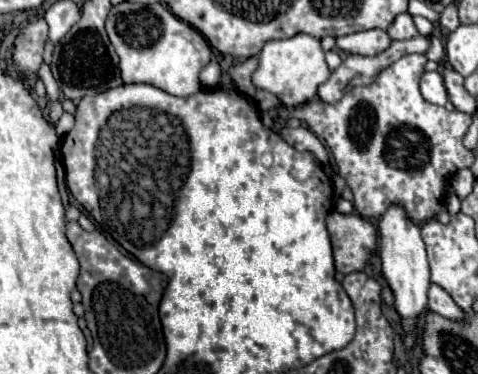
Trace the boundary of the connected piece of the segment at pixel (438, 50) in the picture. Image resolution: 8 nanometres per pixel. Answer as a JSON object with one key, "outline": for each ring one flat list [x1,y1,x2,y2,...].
{"outline":[[433,34,433,36,431,36,431,46,429,46,429,50,425,52,427,60,435,60,435,62,439,62,439,60,443,60,443,54,445,54,443,40,441,40,437,34]]}

